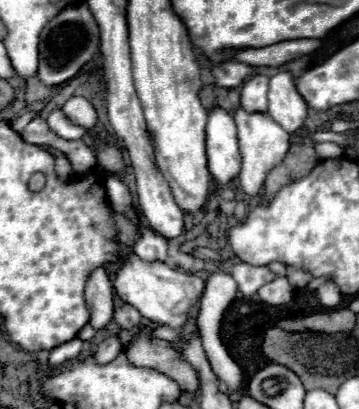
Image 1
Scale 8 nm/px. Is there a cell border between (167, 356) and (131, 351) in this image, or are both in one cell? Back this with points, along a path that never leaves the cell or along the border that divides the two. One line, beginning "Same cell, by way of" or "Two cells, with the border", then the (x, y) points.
Same cell, by way of (149, 358)

